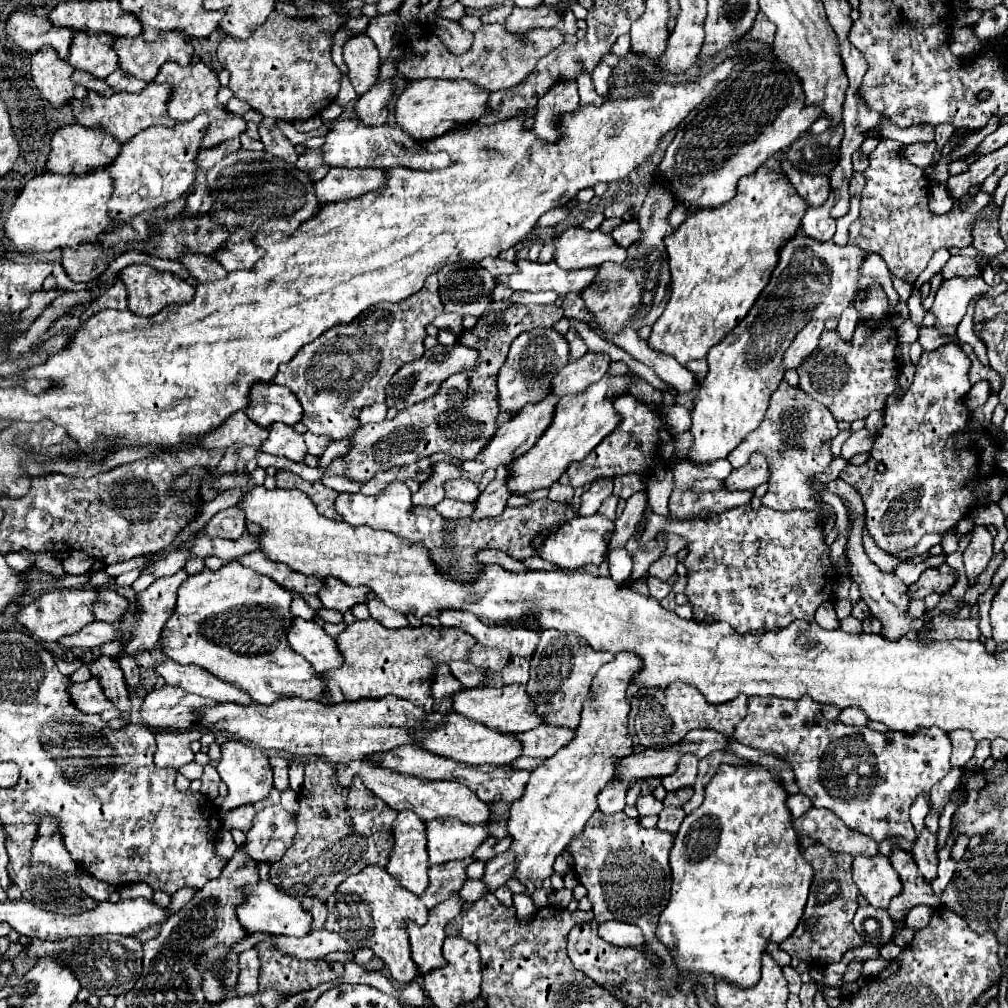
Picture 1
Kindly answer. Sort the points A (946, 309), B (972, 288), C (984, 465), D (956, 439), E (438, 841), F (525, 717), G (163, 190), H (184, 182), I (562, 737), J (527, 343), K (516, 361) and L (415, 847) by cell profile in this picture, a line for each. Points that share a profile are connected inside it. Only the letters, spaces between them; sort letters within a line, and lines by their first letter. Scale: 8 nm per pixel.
A B
C D
E
F
G H
I
J K
L

